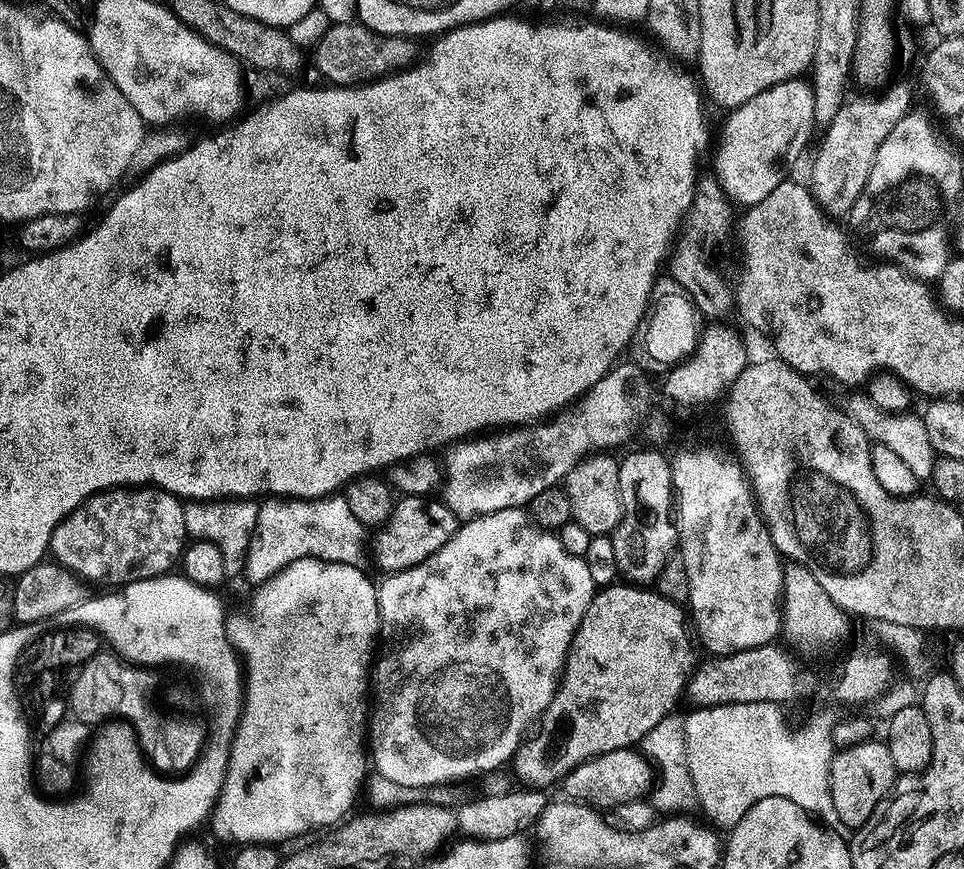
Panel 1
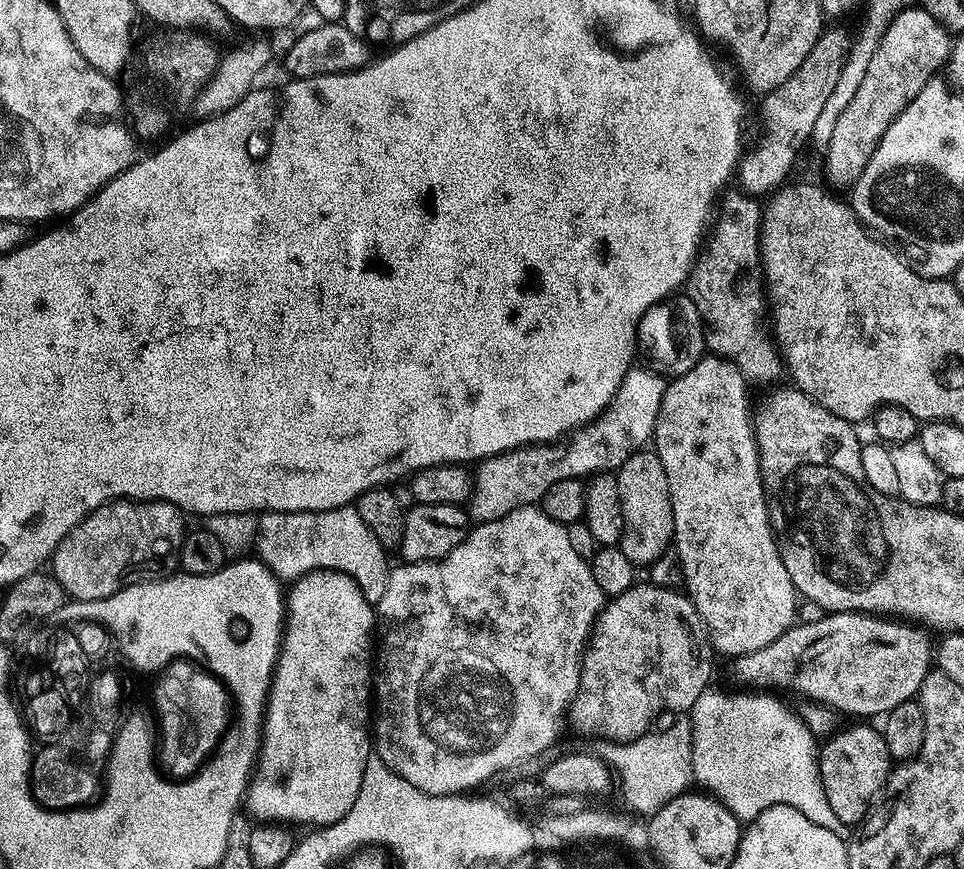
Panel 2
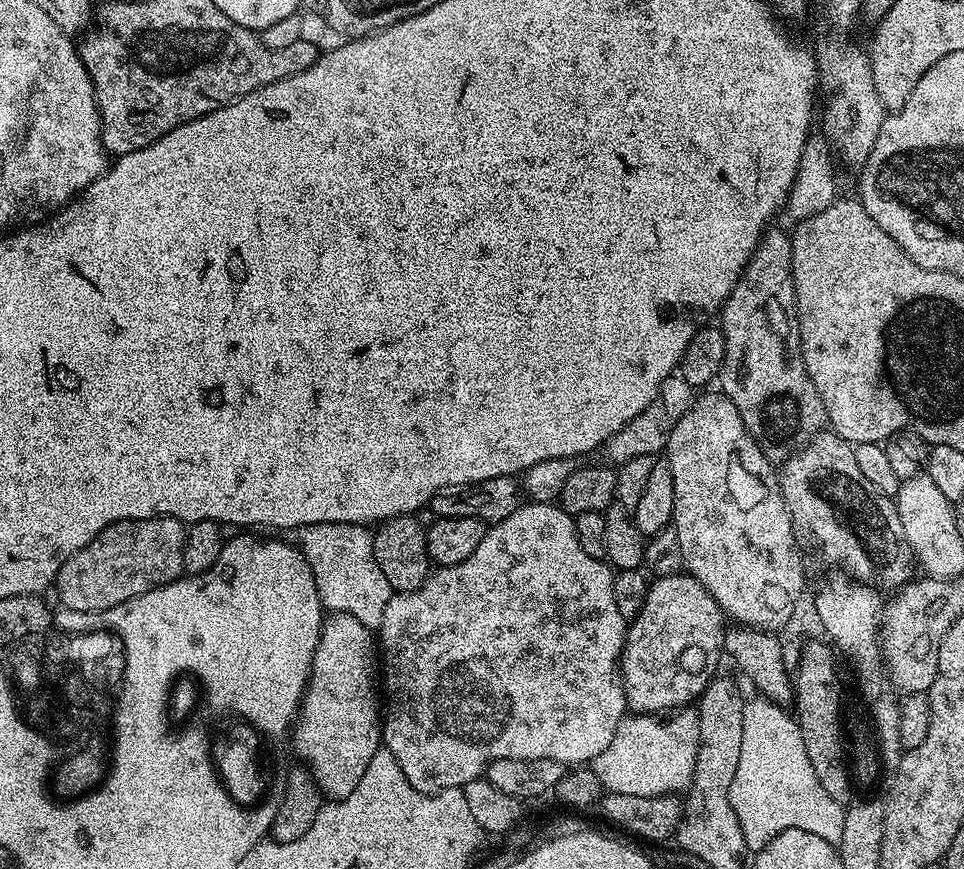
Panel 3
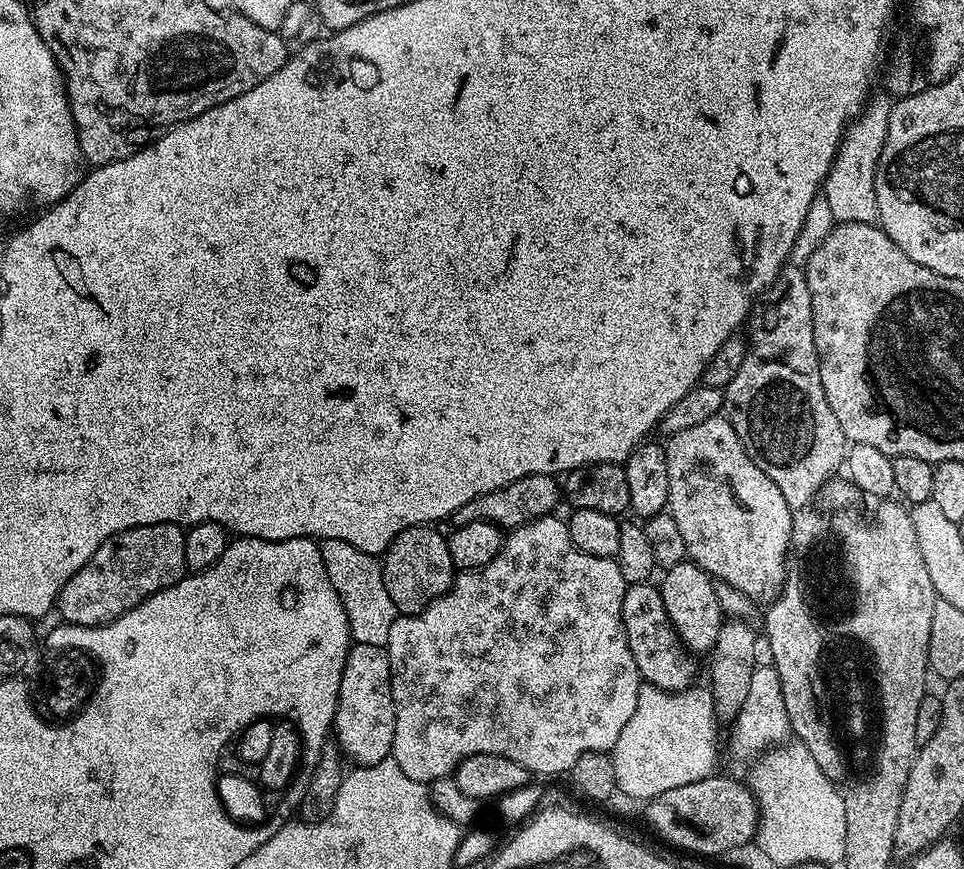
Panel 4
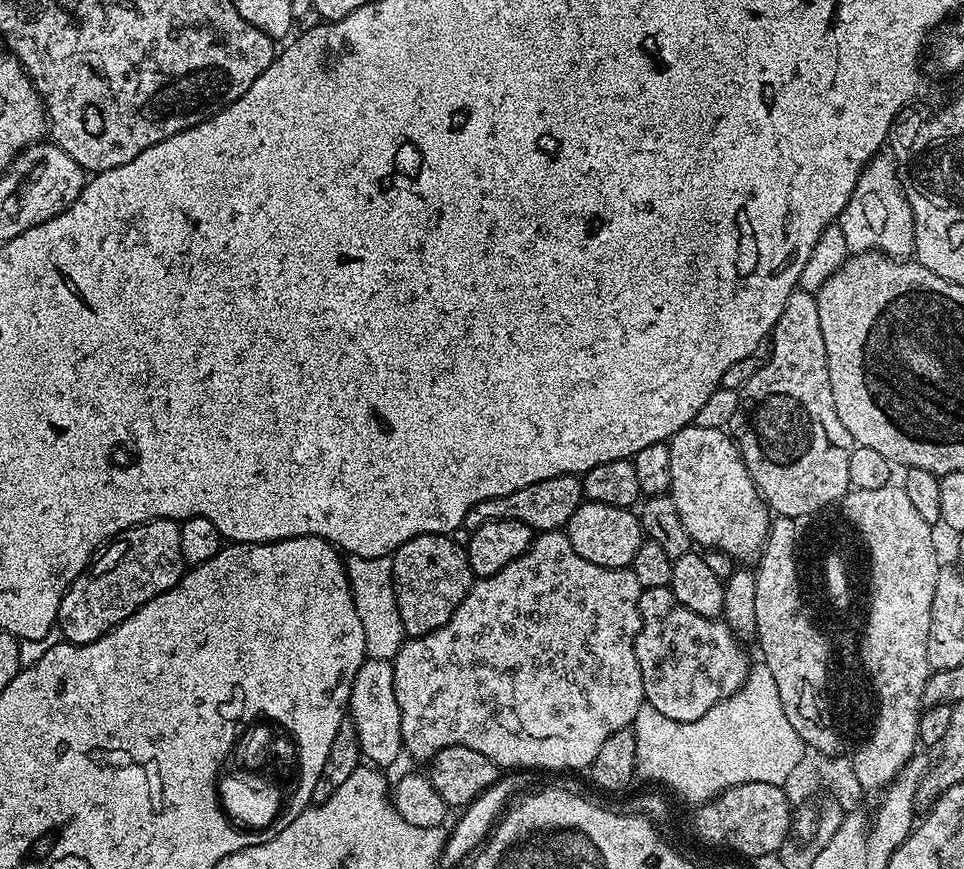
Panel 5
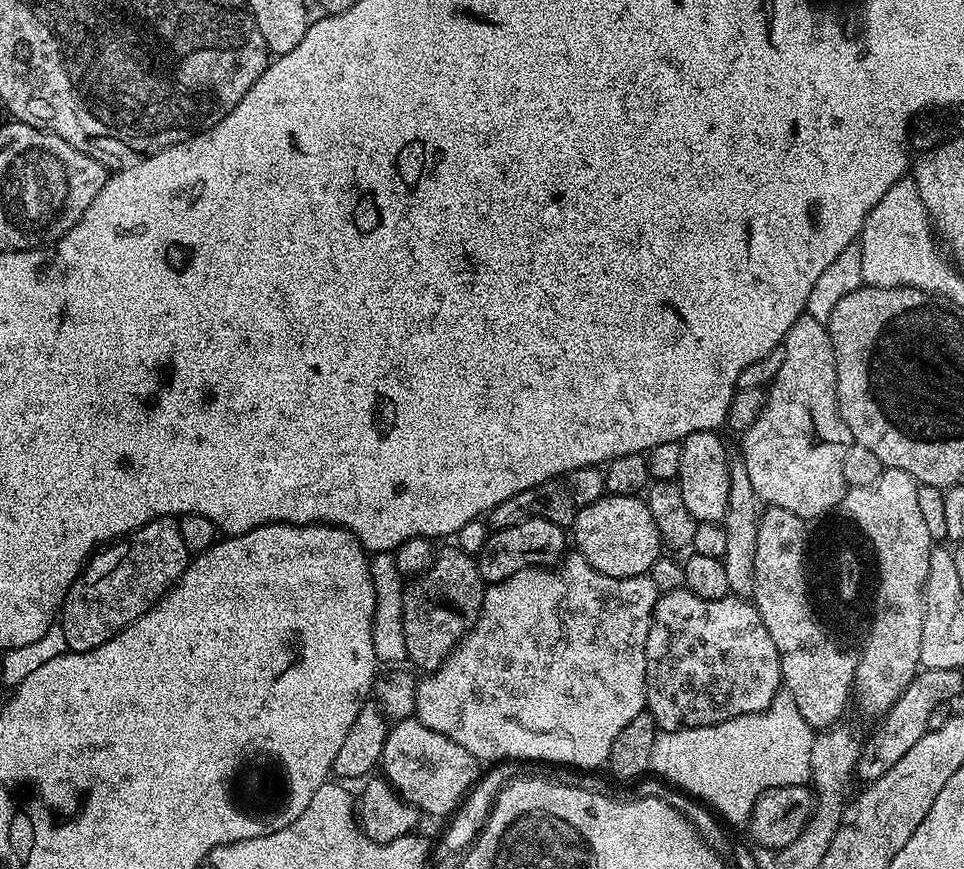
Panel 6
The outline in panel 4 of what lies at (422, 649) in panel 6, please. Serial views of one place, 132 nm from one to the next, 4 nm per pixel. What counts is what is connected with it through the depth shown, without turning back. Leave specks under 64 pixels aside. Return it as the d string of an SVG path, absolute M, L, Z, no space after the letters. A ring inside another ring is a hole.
M421 526L402 530L402 534L398 534L394 538L394 542L390 542L390 546L383 554L380 569L384 579L384 589L386 594L390 594L390 602L394 602L397 613L416 616L420 612L426 611L432 605L432 601L437 600L452 585L454 565L450 558L445 533L443 531L440 533L438 529L439 527L436 526Z

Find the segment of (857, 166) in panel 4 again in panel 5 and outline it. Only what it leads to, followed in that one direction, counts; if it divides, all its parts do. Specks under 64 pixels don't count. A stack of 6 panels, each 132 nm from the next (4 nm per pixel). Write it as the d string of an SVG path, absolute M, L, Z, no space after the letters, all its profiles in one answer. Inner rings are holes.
M881 150L868 159L868 165L862 170L846 206L840 211L838 223L842 234L846 234L846 246L849 253L885 252L887 256L908 258L915 253L914 218L910 210L910 202L904 196L900 185L900 175L896 172L896 160L891 151Z

